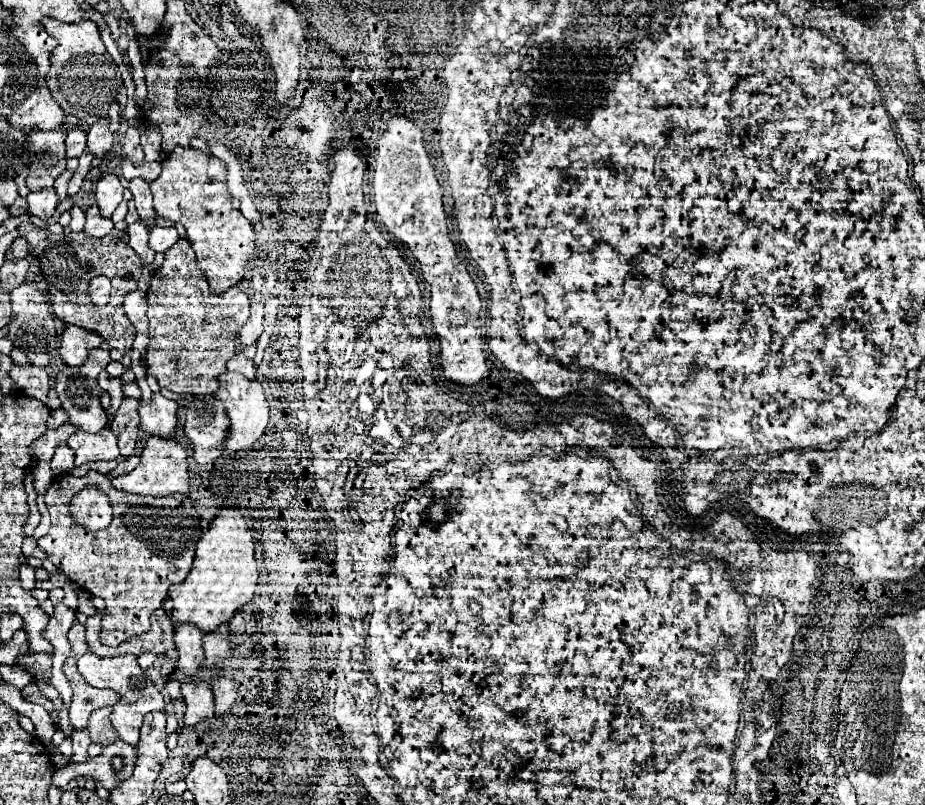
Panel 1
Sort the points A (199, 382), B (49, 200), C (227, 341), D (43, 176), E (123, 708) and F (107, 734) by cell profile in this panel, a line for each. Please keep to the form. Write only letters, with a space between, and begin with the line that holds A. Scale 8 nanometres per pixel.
A C
B
D
E
F

